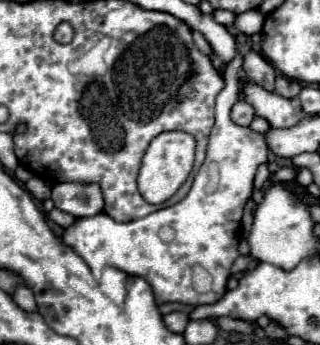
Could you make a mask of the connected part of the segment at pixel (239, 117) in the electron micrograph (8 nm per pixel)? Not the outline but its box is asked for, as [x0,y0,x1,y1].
[230,101,254,127]

